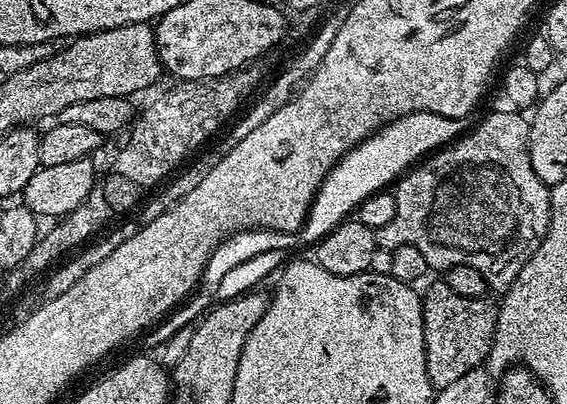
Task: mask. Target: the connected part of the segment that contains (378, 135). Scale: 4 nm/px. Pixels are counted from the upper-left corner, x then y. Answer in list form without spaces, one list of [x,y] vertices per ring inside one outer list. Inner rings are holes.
[[[410,113],[364,139],[360,145],[350,149],[329,171],[329,175],[317,191],[315,201],[311,204],[307,219],[299,232],[278,233],[272,229],[243,229],[239,233],[226,237],[215,248],[213,255],[209,255],[197,291],[192,292],[178,308],[168,313],[146,334],[148,346],[164,345],[167,340],[176,335],[177,331],[187,326],[194,326],[203,314],[212,308],[218,283],[233,267],[240,266],[245,260],[255,255],[262,255],[265,251],[274,251],[277,248],[294,251],[298,245],[314,246],[315,242],[323,238],[326,233],[333,231],[340,223],[348,220],[349,215],[358,210],[360,203],[369,199],[369,195],[386,190],[392,182],[402,177],[416,163],[463,136],[465,132],[463,125],[465,121],[461,117]]]

